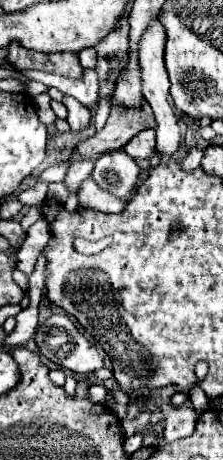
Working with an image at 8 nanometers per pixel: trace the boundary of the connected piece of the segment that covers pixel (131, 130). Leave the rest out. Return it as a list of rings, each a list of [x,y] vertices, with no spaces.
[[[146,101],[140,107],[112,107],[108,123],[102,131],[92,135],[90,139],[82,141],[76,151],[86,159],[98,159],[102,153],[112,149],[122,149],[136,133],[144,129],[154,129],[154,113]]]

